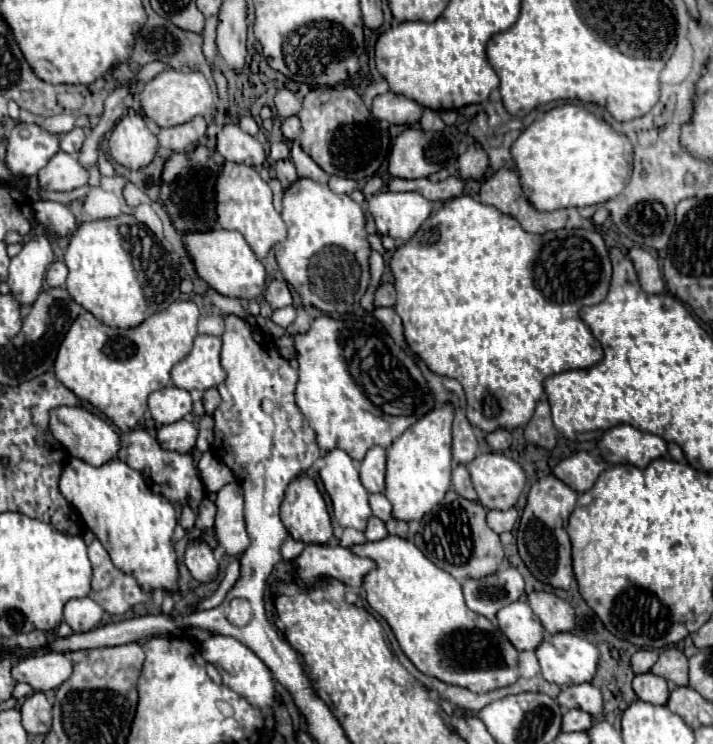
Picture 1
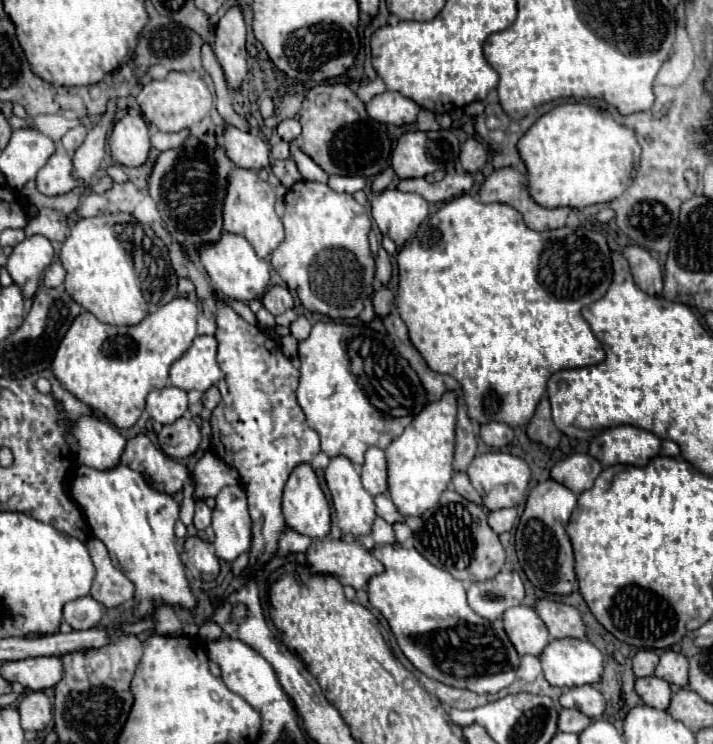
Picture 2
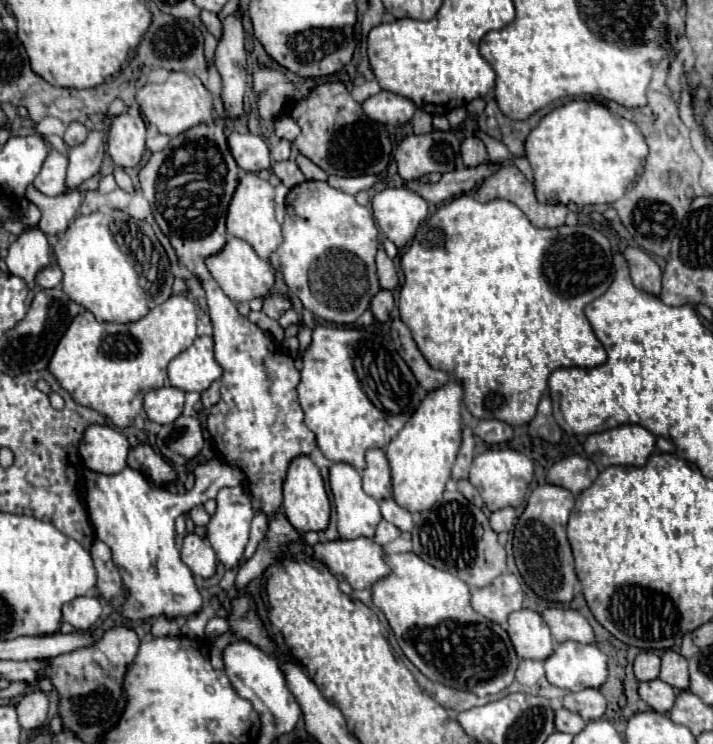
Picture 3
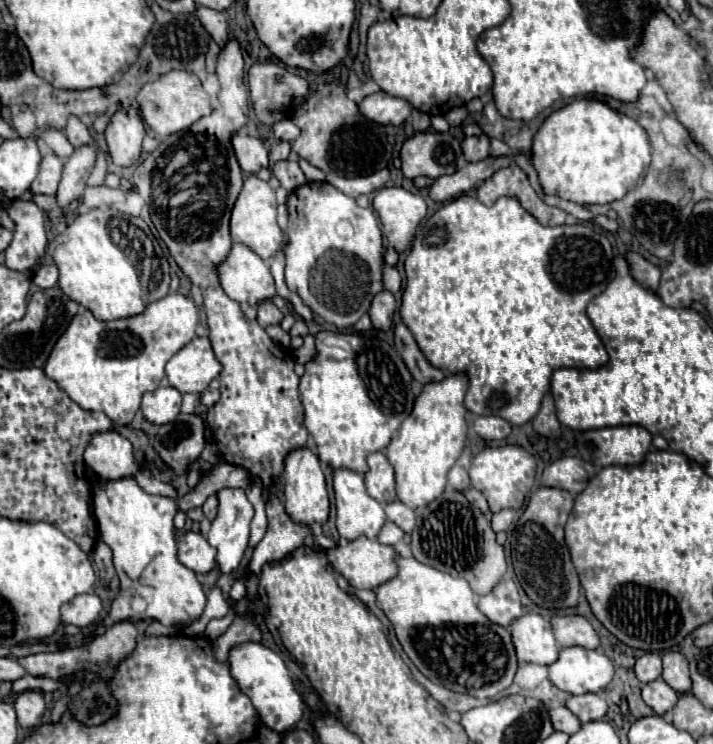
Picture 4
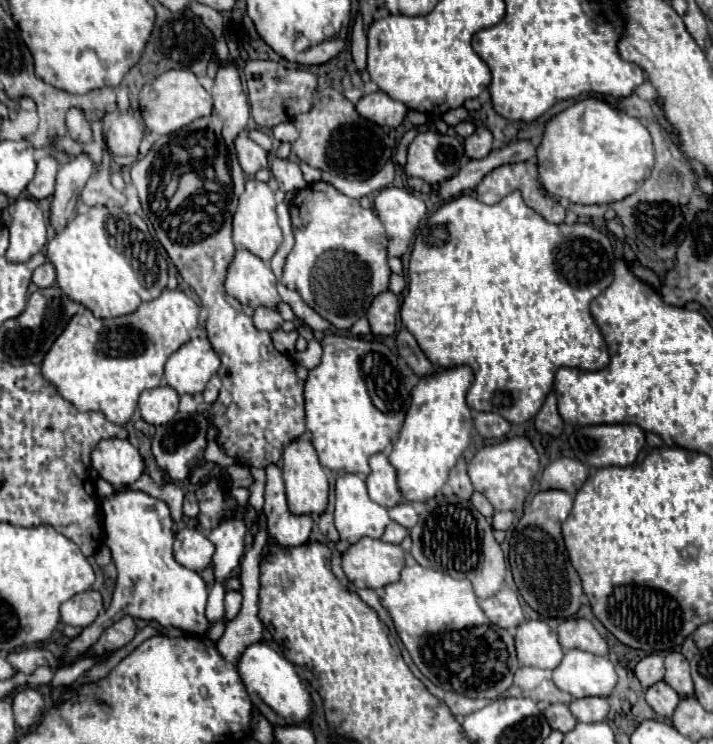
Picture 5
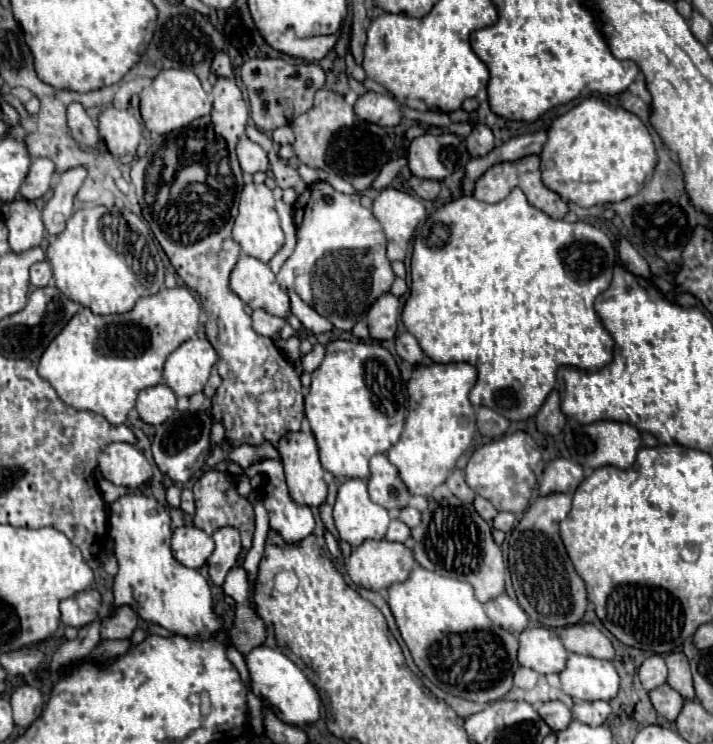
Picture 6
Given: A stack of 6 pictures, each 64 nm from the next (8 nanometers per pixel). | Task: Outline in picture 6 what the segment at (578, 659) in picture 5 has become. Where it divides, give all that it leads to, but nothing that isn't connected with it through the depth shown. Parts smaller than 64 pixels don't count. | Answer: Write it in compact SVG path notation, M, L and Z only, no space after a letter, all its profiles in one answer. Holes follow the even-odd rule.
M570 654L564 672L560 672L562 690L574 700L612 700L618 694L620 678L612 662L592 656Z

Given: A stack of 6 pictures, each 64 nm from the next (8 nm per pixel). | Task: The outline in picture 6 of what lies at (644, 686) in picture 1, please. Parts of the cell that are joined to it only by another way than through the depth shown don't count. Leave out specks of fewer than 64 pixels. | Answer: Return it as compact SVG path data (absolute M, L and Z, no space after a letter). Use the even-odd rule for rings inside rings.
M668 684L654 688L650 692L650 700L652 700L656 712L668 722L674 722L682 710L682 706L684 706L684 698L676 690L672 690Z

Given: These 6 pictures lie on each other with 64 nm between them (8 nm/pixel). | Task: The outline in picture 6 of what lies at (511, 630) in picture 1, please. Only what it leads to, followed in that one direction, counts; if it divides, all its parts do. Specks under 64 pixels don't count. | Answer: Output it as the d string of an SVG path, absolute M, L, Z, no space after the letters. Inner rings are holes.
M528 628L520 634L518 662L538 674L560 674L566 666L568 650L552 628Z

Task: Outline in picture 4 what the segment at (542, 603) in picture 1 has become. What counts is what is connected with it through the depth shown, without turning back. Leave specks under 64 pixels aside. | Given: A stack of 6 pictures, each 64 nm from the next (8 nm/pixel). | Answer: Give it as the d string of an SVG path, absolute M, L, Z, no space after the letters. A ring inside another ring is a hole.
M554 616L552 630L562 648L582 646L586 650L598 650L600 638L594 632L592 624L584 616Z

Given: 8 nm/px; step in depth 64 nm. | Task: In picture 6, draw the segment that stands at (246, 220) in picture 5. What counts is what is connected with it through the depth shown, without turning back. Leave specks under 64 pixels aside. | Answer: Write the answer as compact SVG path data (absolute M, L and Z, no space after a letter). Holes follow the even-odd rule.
M246 184L240 196L240 212L234 222L234 240L242 246L242 252L246 256L258 258L260 262L270 262L270 258L282 248L284 244L284 232L280 228L280 218L274 208L274 196L272 190L264 184Z

